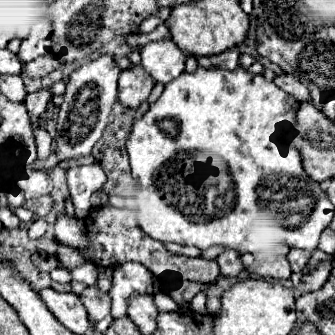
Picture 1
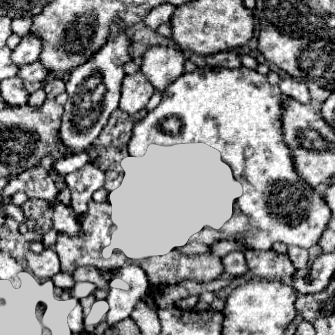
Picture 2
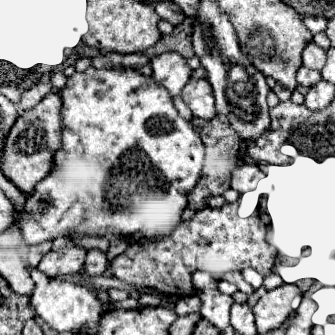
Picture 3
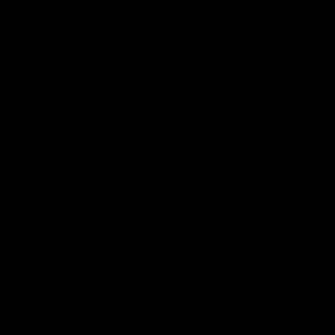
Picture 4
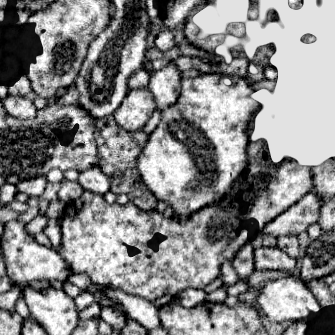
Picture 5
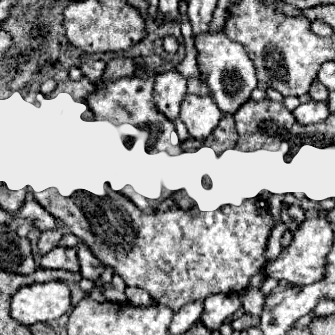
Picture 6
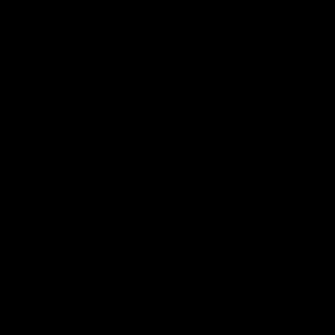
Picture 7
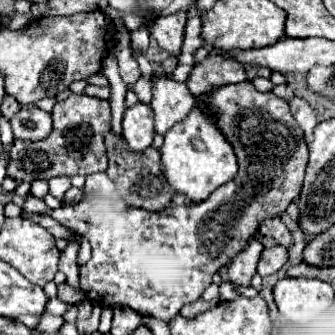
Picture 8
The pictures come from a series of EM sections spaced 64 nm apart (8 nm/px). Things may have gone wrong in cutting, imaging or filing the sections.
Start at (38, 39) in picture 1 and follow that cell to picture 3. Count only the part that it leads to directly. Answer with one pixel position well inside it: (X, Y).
(314, 58)

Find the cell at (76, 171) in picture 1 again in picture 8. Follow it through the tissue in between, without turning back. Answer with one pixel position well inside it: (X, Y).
(97, 184)

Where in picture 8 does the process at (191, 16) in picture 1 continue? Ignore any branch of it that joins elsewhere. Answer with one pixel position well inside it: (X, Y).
(236, 23)

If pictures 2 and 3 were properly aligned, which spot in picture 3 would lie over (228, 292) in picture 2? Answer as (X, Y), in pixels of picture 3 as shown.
(106, 292)

